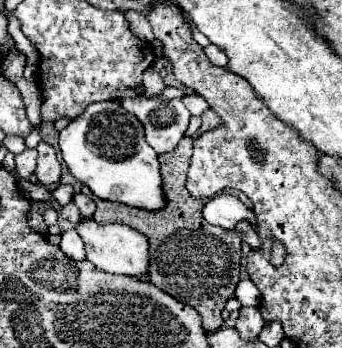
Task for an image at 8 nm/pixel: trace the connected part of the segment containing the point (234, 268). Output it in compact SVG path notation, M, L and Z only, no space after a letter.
M206 111L202 115L202 127L193 137L184 137L178 143L178 149L170 153L162 153L162 179L164 179L164 193L168 199L166 209L160 211L142 211L128 205L118 205L112 201L96 201L94 221L104 223L126 223L128 227L144 233L150 241L150 271L148 281L162 289L164 293L172 295L180 303L194 307L202 315L204 329L216 331L224 325L222 309L224 303L234 297L236 285L240 281L240 259L242 259L242 239L236 229L226 231L222 227L210 225L202 217L202 209L206 199L196 199L186 189L186 169L192 155L192 143L208 129L216 129L222 119L214 111Z

